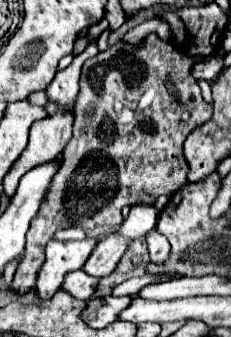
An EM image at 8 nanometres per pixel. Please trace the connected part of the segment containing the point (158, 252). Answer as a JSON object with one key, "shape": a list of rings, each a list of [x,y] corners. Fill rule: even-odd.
{"shape":[[[151,229],[151,231],[145,235],[145,241],[147,241],[147,247],[149,247],[151,261],[153,261],[153,263],[165,261],[165,257],[169,255],[169,241],[167,241],[167,237],[163,237],[157,229]]]}

